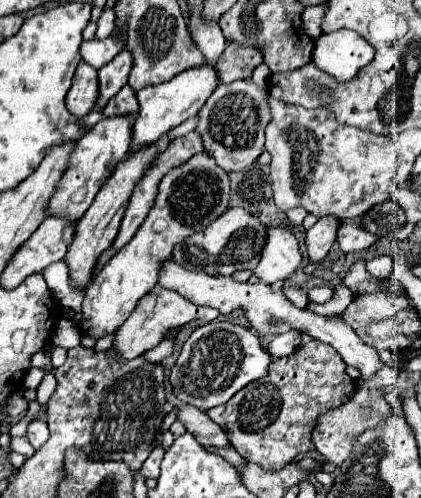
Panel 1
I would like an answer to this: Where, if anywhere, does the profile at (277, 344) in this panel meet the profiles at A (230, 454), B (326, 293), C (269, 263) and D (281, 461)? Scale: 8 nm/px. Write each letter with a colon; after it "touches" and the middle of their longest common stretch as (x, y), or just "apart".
A: apart
B: apart
C: apart
D: touches (291, 353)

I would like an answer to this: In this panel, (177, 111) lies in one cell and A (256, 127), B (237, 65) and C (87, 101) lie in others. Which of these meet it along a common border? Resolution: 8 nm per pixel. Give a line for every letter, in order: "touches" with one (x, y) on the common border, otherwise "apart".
A: touches (207, 99)
B: touches (217, 74)
C: apart

